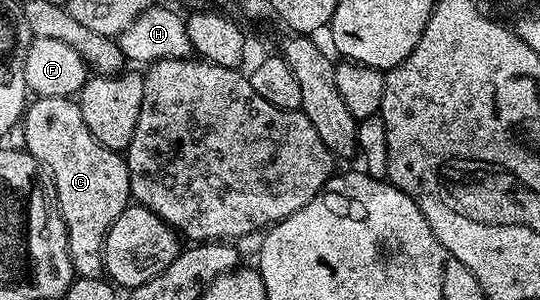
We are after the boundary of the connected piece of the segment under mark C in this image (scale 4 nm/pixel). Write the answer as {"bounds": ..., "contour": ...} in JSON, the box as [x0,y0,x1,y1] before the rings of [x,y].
{"bounds":[20,96,132,279],"contour":[[[40,96],[31,99],[21,121],[20,132],[21,128],[22,136],[26,139],[25,151],[31,152],[43,169],[48,170],[52,181],[58,212],[66,227],[66,245],[75,277],[99,279],[104,272],[104,242],[108,230],[132,200],[125,155],[108,150],[108,146],[92,138],[92,130],[88,130],[84,123],[84,114],[80,114],[77,99],[68,96]]]}

